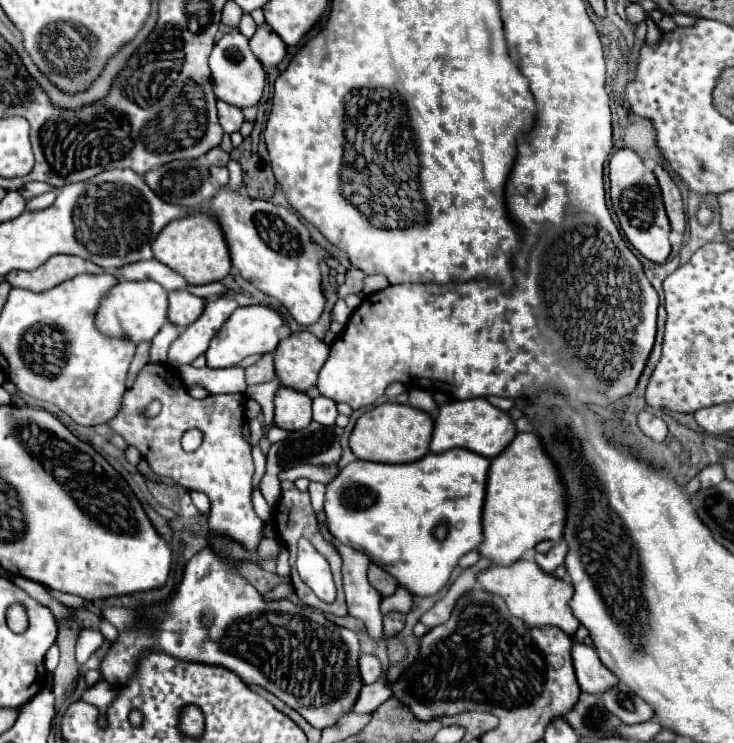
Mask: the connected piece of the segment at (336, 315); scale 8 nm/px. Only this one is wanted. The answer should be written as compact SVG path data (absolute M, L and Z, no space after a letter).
M342 298L338 299L336 302L332 312L331 312L331 319L333 321L337 321L343 325L346 325L349 319L349 316L353 311L347 306Z

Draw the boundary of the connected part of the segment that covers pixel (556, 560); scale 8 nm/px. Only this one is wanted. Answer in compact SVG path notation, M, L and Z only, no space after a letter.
M559 542L559 544L555 544L549 552L545 552L545 554L535 554L535 562L539 564L539 568L543 570L543 572L553 572L557 566L561 566L563 564L563 560L565 560L565 554L567 554L567 544L565 542Z

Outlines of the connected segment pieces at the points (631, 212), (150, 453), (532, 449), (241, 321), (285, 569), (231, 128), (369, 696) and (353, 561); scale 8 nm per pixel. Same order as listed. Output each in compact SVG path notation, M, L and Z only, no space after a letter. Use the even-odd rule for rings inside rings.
M621 148L609 160L609 180L611 180L611 204L627 240L647 260L655 264L663 264L671 252L671 244L669 244L671 228L663 208L661 190L653 172L643 164L643 160L633 150Z
M145 364L141 368L141 372L137 374L133 386L125 390L123 404L119 408L119 416L115 416L115 420L107 422L107 426L113 432L121 434L127 440L127 444L135 446L143 454L143 458L149 462L149 468L157 476L171 478L187 490L197 490L197 492L203 492L209 496L209 500L211 500L209 534L211 536L231 538L233 542L241 544L247 552L255 552L259 542L265 538L265 526L267 524L255 514L253 500L251 500L251 496L253 496L251 480L253 480L255 466L253 466L253 458L251 458L251 446L241 436L241 428L245 424L245 416L243 416L245 400L247 398L243 394L217 394L217 396L209 396L203 400L195 400L187 394L183 380L179 380L177 368L173 368L171 364ZM155 398L161 400L161 404L163 404L161 414L157 414L155 418L145 416L145 408ZM191 428L199 428L205 434L205 438L203 438L203 444L195 452L185 452L181 448L181 436Z
M519 432L515 440L491 460L487 474L487 490L483 504L483 542L477 546L481 558L487 558L495 566L509 566L517 562L527 550L533 550L541 540L561 540L565 524L565 494L559 474L551 464L551 458L543 452L541 442L531 432Z
M245 306L245 308L237 308L229 320L223 324L223 328L215 334L215 338L209 344L209 350L205 352L207 356L207 366L211 368L229 368L229 366L237 366L243 358L251 356L251 354L269 354L277 348L279 336L277 336L277 328L283 324L279 312L275 312L269 306Z
M279 540L280 555L276 560L277 574L282 577L290 575L289 552L281 540Z
M217 100L217 110L219 110L219 124L223 126L223 130L227 134L233 134L233 132L239 132L241 124L243 124L243 112L241 108L235 108L227 102L221 102Z
M379 678L375 684L363 686L359 692L359 700L351 706L349 714L371 714L379 704L383 704L387 698L391 698L391 690L387 686L387 678Z
M335 540L337 552L343 558L343 588L349 616L363 620L373 638L383 636L383 616L380 612L381 595L367 582L369 558Z

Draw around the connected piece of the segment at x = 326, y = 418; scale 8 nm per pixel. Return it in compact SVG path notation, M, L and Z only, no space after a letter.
M317 396L313 400L313 420L323 424L323 426L333 426L335 418L337 418L335 402L325 398L325 396Z

